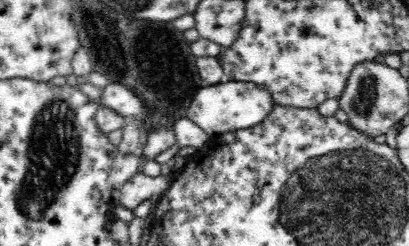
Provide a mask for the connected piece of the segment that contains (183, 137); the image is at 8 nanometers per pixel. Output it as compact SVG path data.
M180 118L174 123L174 136L176 143L159 153L155 157L155 161L162 163L170 163L174 155L184 146L194 146L200 149L211 140L211 136L207 134L202 128L198 127L194 122L187 118Z

